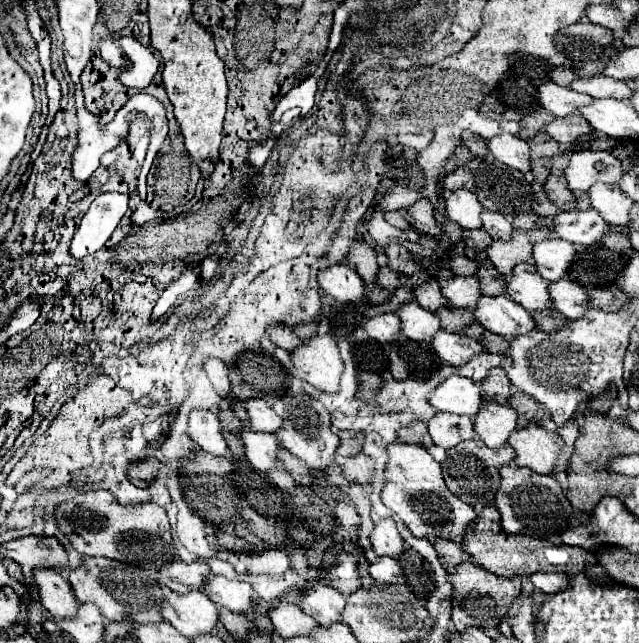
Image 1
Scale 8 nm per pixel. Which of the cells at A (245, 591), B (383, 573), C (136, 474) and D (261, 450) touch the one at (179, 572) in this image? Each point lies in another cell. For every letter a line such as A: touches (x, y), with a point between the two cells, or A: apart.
A: touches (204, 582)
B: apart
C: apart
D: apart

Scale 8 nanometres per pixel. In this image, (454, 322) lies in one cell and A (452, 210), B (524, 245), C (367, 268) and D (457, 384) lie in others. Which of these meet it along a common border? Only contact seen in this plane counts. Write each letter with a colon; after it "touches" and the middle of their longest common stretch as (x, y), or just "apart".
A: apart
B: apart
C: apart
D: apart

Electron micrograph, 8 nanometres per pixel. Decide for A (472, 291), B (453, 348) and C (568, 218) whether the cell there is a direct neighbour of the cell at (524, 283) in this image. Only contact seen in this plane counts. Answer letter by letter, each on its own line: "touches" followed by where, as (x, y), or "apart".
A: apart
B: apart
C: apart

